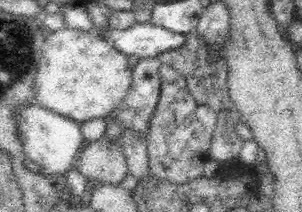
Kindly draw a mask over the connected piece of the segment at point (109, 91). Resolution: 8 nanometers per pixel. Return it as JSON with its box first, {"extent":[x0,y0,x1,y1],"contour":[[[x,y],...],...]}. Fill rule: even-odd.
{"extent":[33,27,131,123],"contour":[[[63,27],[45,38],[33,86],[34,100],[78,123],[105,118],[125,96],[131,76],[126,55],[106,39],[90,31]]]}

